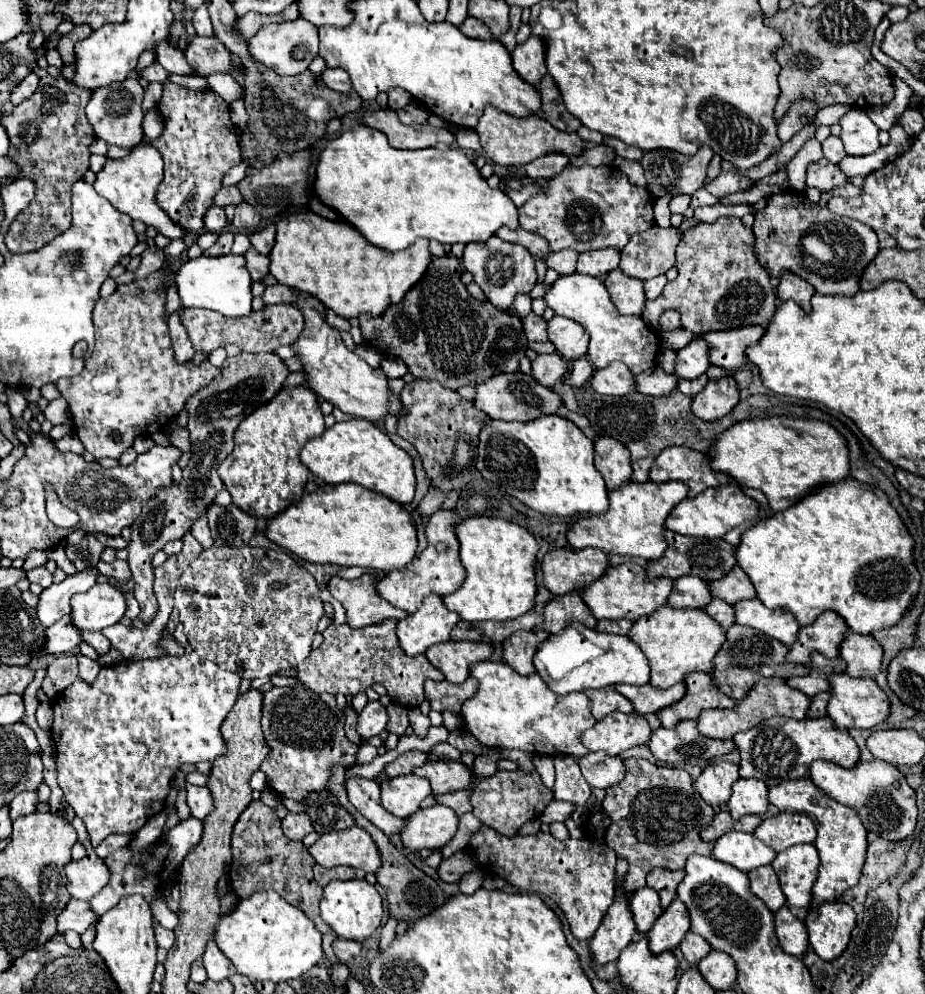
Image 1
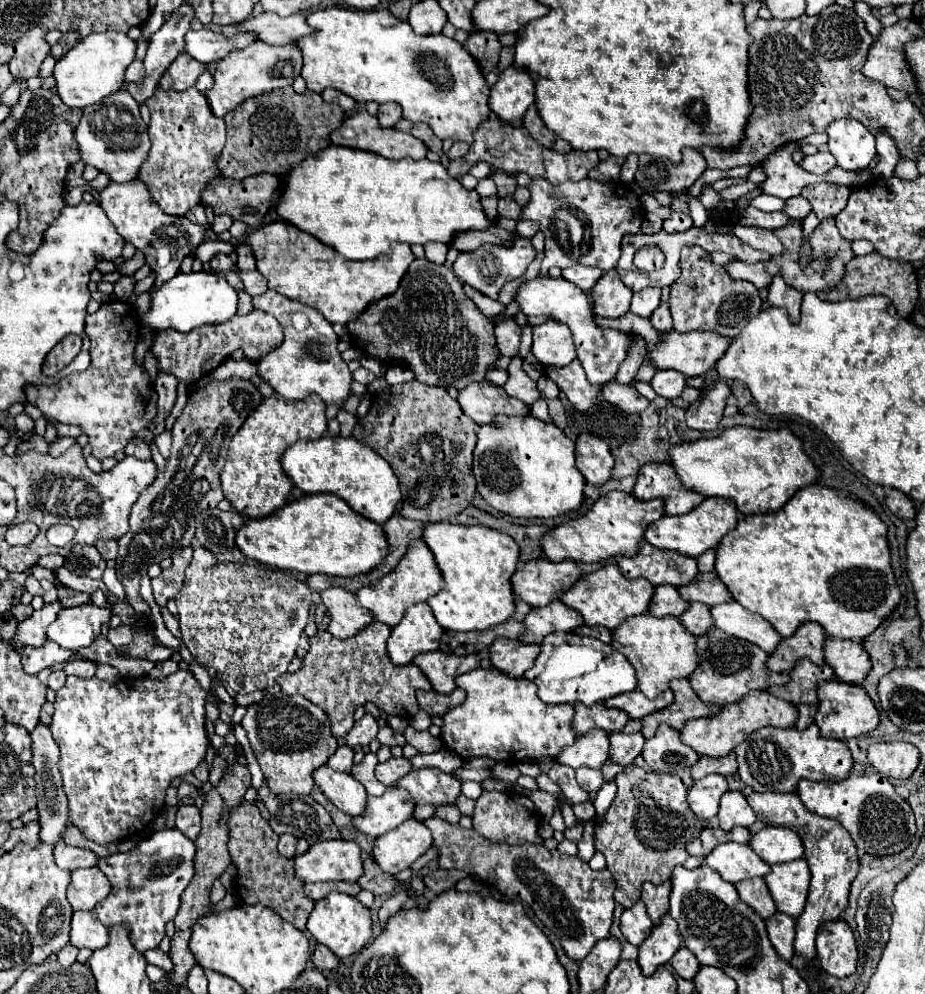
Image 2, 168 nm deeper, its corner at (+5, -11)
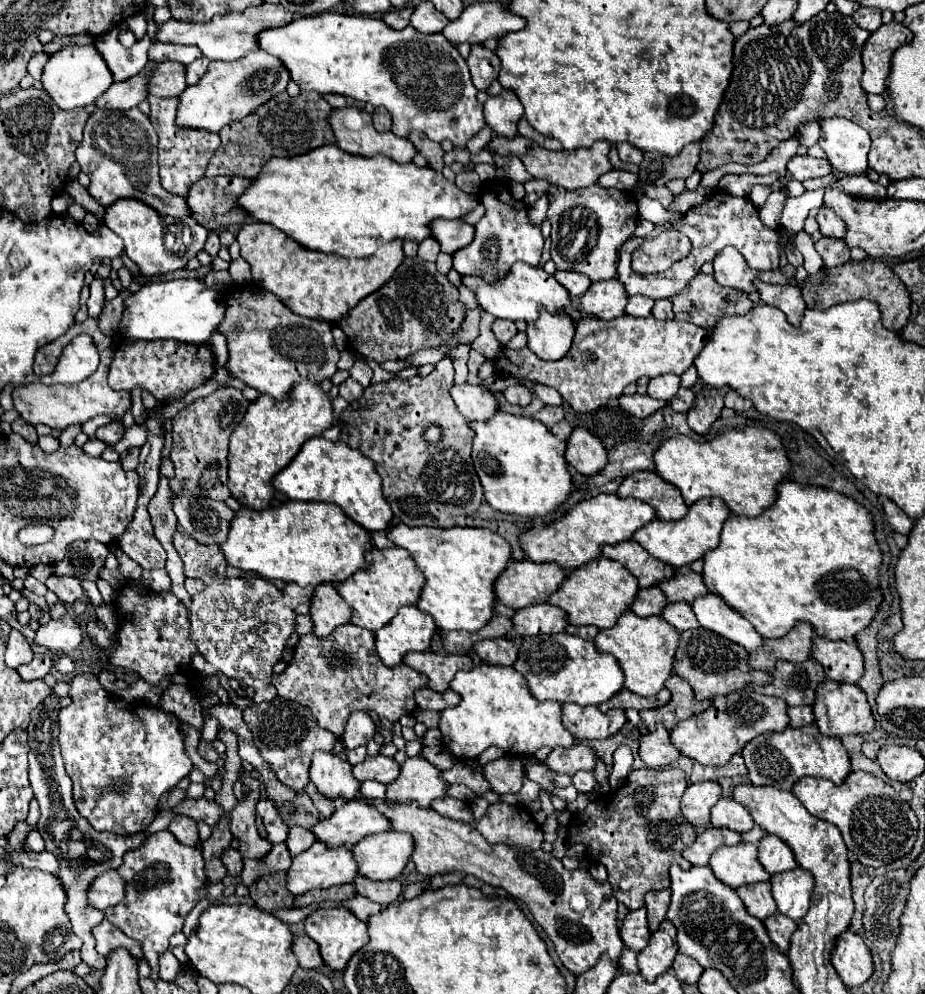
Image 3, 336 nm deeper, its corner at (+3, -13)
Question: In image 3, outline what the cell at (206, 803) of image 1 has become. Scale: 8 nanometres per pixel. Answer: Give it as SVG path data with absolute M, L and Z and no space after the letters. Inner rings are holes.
M175 814L175 818L169 824L169 832L173 832L177 836L177 840L187 844L187 846L197 846L199 844L197 822L193 818L189 818L189 816Z

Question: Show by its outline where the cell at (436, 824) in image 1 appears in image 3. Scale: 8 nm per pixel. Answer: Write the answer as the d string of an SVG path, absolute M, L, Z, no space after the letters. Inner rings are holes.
M387 830L363 838L353 846L359 874L371 880L395 880L413 854L413 838L407 832Z

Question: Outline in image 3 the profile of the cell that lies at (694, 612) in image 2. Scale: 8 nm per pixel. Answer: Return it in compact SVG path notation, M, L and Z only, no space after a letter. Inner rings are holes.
M675 602L667 604L667 608L661 614L669 624L673 624L679 632L681 630L691 630L691 628L701 628L693 608L687 602Z

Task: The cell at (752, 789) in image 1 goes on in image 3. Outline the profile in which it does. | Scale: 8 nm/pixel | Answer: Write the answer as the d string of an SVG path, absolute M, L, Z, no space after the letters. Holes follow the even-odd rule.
M721 798L711 810L711 826L715 828L729 828L735 832L749 832L755 822L747 808L743 808L733 798Z

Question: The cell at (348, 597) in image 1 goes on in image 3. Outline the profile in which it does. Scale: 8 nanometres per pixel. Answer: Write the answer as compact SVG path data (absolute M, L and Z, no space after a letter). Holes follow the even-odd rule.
M319 584L311 600L311 618L315 624L315 634L321 638L331 636L331 632L351 620L351 606L341 600L339 592L331 584Z

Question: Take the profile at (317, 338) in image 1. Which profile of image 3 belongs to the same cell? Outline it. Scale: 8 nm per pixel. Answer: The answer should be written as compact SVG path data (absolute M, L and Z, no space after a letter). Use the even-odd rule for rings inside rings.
M255 284L233 286L227 292L227 316L219 326L219 332L223 332L223 336L227 338L227 346L229 346L227 364L231 372L237 378L241 378L247 386L259 390L261 394L269 394L275 400L285 400L293 390L293 386L305 382L307 378L313 380L315 384L321 384L323 378L333 378L333 374L337 372L339 350L335 348L331 336L331 324L325 320L313 320L313 318L293 314L275 294Z

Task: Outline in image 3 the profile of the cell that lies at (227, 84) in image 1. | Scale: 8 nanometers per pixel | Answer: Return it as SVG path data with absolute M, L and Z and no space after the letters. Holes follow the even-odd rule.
M199 58L193 64L189 64L187 66L187 84L189 86L197 84L203 78L203 74L207 72L207 66L209 66L209 60L207 58Z

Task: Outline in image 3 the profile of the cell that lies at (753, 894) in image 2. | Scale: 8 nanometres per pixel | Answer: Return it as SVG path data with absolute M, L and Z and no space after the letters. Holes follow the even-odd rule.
M759 882L751 886L741 886L737 890L739 898L743 900L747 912L759 920L765 920L767 916L777 912L775 900L771 896L771 884L769 882Z

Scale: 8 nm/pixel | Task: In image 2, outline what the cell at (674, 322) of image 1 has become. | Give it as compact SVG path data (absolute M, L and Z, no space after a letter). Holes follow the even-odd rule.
M665 287L662 289L661 304L659 308L649 316L651 324L655 330L659 332L667 332L673 328L673 322L671 322L671 312L669 312L669 293L670 287Z

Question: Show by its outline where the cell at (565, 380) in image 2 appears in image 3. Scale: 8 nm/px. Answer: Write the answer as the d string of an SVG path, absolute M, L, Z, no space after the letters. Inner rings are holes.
M627 314L621 318L615 318L611 322L603 322L599 318L581 318L577 324L577 330L575 330L573 346L563 360L547 362L547 360L541 360L539 356L535 356L529 348L523 348L523 350L503 348L497 356L497 372L501 376L529 378L535 384L551 386L563 396L563 400L567 400L571 404L571 408L575 412L591 412L591 410L603 406L607 400L621 396L623 388L641 376L655 378L655 376L667 374L667 372L681 376L689 366L693 366L695 358L699 356L699 352L703 350L707 340L709 340L709 330L703 330L695 324L687 324L687 322L679 322L679 320L663 322L663 320L655 320L653 316L635 318L635 316L627 316Z

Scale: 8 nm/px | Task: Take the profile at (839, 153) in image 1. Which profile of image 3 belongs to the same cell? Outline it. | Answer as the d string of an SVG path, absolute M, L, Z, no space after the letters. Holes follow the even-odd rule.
M793 156L787 164L787 170L793 180L805 182L809 178L821 178L831 174L831 164L827 158L811 158L811 156Z

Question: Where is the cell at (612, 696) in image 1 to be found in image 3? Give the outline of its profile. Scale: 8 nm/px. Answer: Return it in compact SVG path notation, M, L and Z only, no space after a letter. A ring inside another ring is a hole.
M563 704L563 726L577 740L593 740L593 738L609 738L621 730L627 722L623 710L601 712L597 706L577 706Z

